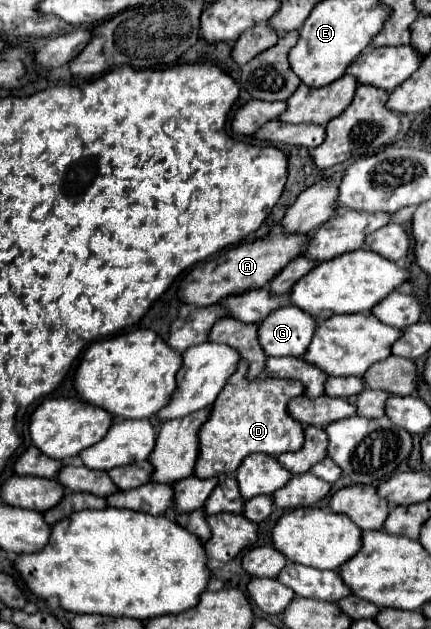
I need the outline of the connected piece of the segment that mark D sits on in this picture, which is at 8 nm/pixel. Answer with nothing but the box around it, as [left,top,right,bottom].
[195,359,305,479]

